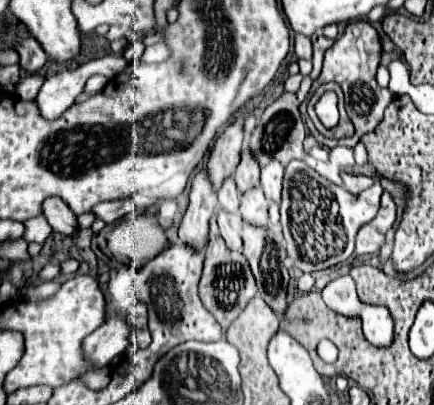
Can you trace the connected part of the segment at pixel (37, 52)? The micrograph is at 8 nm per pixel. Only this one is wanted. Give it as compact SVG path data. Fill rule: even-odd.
M32 37L30 39L18 39L16 51L20 55L20 69L24 69L30 75L38 73L44 67L44 63L48 61L48 55L44 53L44 49Z

